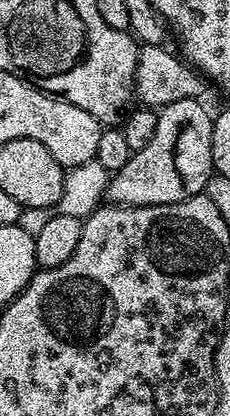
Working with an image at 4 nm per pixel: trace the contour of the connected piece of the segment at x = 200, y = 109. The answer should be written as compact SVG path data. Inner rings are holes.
M200 99L174 101L174 105L159 108L158 125L154 129L154 137L146 149L133 151L130 161L122 165L109 178L106 199L109 204L122 207L145 207L146 205L166 205L177 203L201 194L207 188L209 179L213 178L212 166L212 125L213 116L203 107Z

